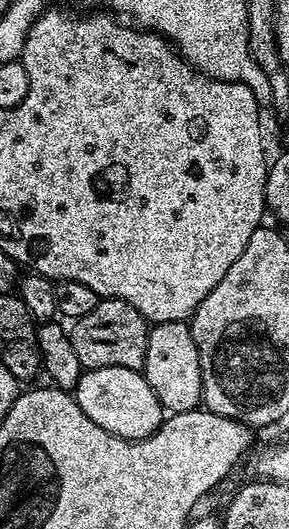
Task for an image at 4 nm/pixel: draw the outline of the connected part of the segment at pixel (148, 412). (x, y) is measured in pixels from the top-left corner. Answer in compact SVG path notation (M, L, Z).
M99 367L82 372L75 390L75 396L83 415L91 423L99 423L103 431L128 441L147 439L163 420L163 410L151 383L147 383L144 372L127 367Z

